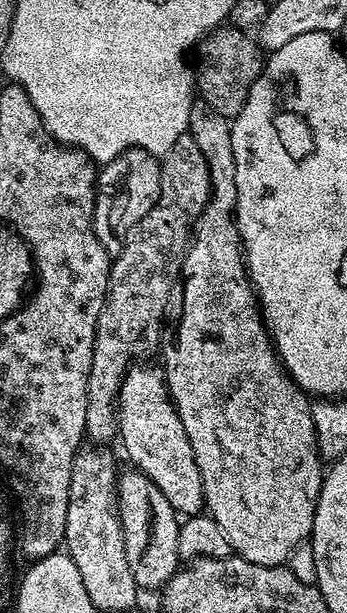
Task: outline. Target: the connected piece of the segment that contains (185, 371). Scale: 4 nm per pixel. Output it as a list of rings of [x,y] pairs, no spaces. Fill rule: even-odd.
[[[201,100],[195,101],[194,107],[190,109],[190,129],[188,132],[192,136],[192,140],[196,140],[200,153],[204,155],[204,164],[208,164],[210,199],[204,208],[204,212],[200,212],[200,216],[194,222],[190,244],[186,247],[186,255],[182,261],[180,275],[182,303],[178,306],[178,323],[171,330],[169,327],[168,336],[161,339],[160,355],[162,354],[163,360],[166,361],[166,366],[164,365],[166,388],[170,392],[171,400],[174,401],[174,407],[178,409],[180,424],[184,424],[184,432],[188,432],[188,444],[192,444],[192,456],[196,456],[196,468],[200,468],[200,480],[204,484],[205,513],[214,518],[216,524],[220,524],[224,536],[228,539],[231,551],[237,557],[261,566],[280,566],[291,561],[293,551],[298,546],[303,545],[312,532],[314,517],[316,516],[316,504],[322,491],[324,463],[318,454],[316,428],[310,411],[311,399],[299,390],[297,384],[290,381],[289,374],[282,366],[282,361],[280,361],[275,351],[270,331],[266,329],[266,323],[262,320],[258,295],[255,294],[254,286],[250,283],[250,276],[246,272],[246,260],[242,256],[242,241],[238,235],[238,225],[234,219],[234,209],[236,208],[236,159],[232,153],[230,123],[231,119],[220,116],[220,112],[216,112],[216,108],[207,106]]]

